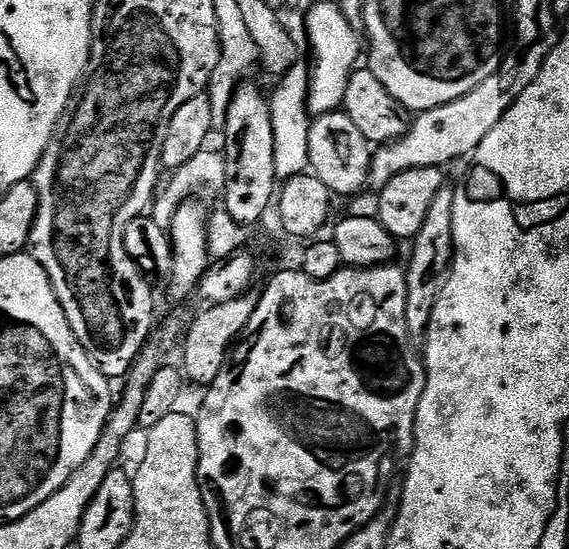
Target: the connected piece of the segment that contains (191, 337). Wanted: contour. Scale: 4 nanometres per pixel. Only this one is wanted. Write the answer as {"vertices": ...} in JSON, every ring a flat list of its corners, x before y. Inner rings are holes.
{"vertices":[[247,292,241,298,219,302,211,305,210,310,202,310,194,318,194,323,189,323,181,343,182,362,180,369,187,383,195,382,201,388,208,388,220,376,220,368,224,368,226,355,233,347,237,337,252,320,252,312,256,308,258,298,253,293],[186,342,186,343,185,343]]}

